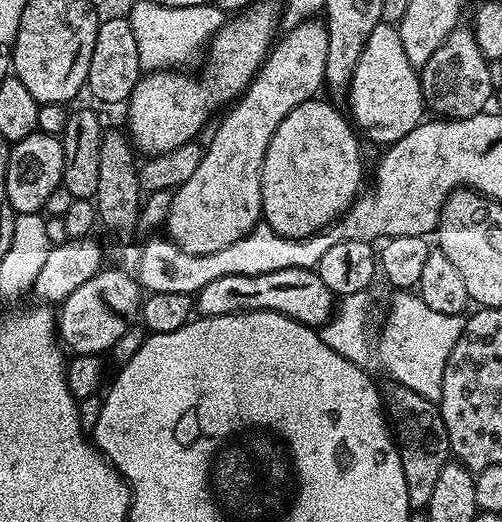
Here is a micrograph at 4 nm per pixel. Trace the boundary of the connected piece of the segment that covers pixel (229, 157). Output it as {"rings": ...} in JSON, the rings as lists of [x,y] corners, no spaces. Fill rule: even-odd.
{"rings":[[[310,19],[286,32],[269,50],[261,72],[253,78],[252,84],[241,95],[229,115],[213,135],[213,142],[204,150],[202,162],[199,163],[195,175],[175,189],[173,202],[169,205],[169,218],[165,225],[169,240],[180,249],[195,255],[211,255],[215,251],[223,251],[223,247],[231,247],[239,239],[243,239],[262,220],[261,216],[261,172],[263,159],[267,155],[267,147],[271,143],[271,135],[287,119],[287,115],[295,107],[305,101],[312,101],[325,85],[325,68],[327,67],[327,31],[320,20]]]}

